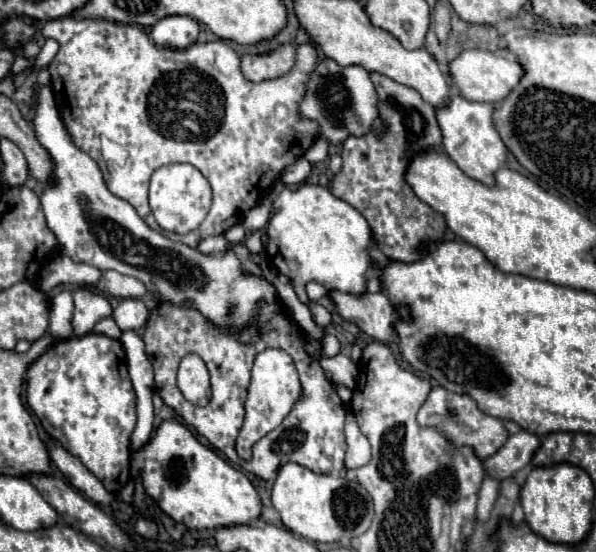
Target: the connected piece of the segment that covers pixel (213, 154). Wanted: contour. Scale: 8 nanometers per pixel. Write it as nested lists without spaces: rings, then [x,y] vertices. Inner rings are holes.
[[[65,16],[65,18],[57,18],[57,20],[49,20],[41,26],[41,34],[45,38],[55,38],[61,48],[57,52],[57,56],[53,58],[53,62],[47,66],[49,72],[51,72],[51,88],[53,88],[53,94],[55,94],[55,100],[57,100],[57,108],[59,108],[59,114],[61,114],[61,120],[67,128],[67,132],[71,134],[71,140],[77,148],[81,148],[83,152],[87,152],[101,168],[103,172],[103,178],[105,178],[105,184],[109,188],[109,192],[113,192],[115,196],[127,200],[135,210],[137,214],[147,222],[147,226],[155,228],[155,230],[161,230],[151,214],[151,208],[147,204],[147,186],[149,186],[149,176],[153,174],[153,170],[157,170],[159,166],[165,166],[165,164],[173,164],[173,162],[190,163],[199,168],[199,172],[209,180],[211,188],[213,188],[213,204],[211,204],[211,210],[205,218],[205,222],[189,232],[189,234],[167,234],[171,240],[177,240],[177,242],[183,242],[183,244],[189,244],[189,246],[197,246],[201,242],[201,238],[207,238],[207,236],[217,236],[217,234],[223,234],[225,230],[229,230],[233,224],[237,224],[253,206],[255,202],[259,202],[259,198],[263,196],[265,188],[261,184],[261,180],[267,176],[267,186],[273,184],[283,168],[287,168],[291,162],[295,162],[295,158],[299,158],[315,140],[315,134],[317,134],[317,124],[315,122],[309,122],[309,120],[301,120],[299,118],[299,112],[297,112],[297,102],[303,98],[305,94],[305,78],[309,76],[309,70],[313,70],[313,66],[317,64],[317,50],[313,44],[299,44],[297,46],[297,58],[295,58],[295,64],[293,68],[279,76],[279,78],[273,78],[273,80],[263,80],[263,82],[249,82],[241,70],[239,70],[239,58],[235,54],[235,50],[223,42],[223,40],[213,40],[213,42],[195,42],[191,46],[187,46],[185,50],[171,50],[171,48],[159,48],[157,44],[153,44],[147,36],[147,32],[143,32],[141,28],[137,26],[125,26],[125,24],[113,24],[113,22],[105,22],[105,20],[81,20],[77,22],[75,18],[71,16]],[[61,64],[67,66],[67,70],[61,68]]]

